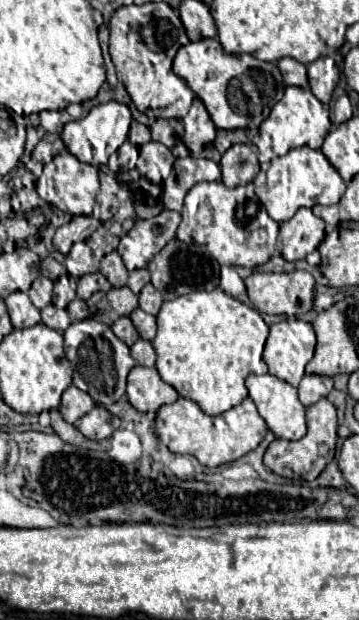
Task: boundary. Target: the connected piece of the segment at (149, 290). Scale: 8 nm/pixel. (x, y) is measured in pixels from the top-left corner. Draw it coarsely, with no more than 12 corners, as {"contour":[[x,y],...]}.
{"contour":[[152,283],[140,291],[140,309],[156,315],[162,295]]}

